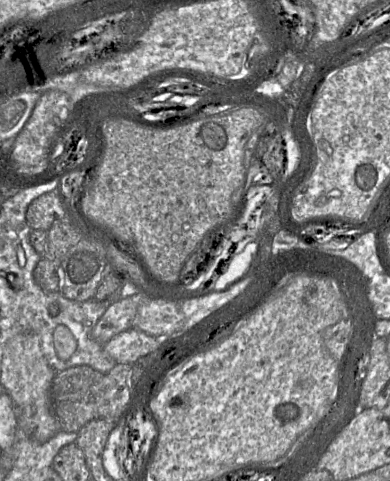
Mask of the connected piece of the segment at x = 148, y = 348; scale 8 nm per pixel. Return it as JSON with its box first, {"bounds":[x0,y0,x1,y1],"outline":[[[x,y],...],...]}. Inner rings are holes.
{"bounds":[103,327,163,365],"outline":[[[133,327],[114,336],[103,344],[103,348],[117,364],[132,365],[139,358],[158,350],[162,342],[163,338],[156,338]]]}

